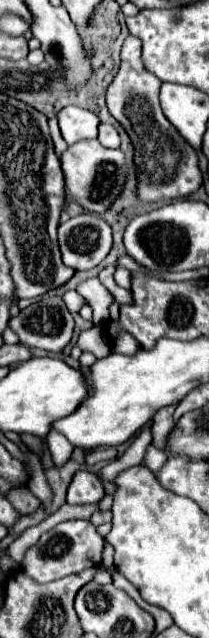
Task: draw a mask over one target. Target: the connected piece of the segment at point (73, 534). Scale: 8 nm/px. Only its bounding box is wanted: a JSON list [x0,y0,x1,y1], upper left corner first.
[21,520,105,584]

